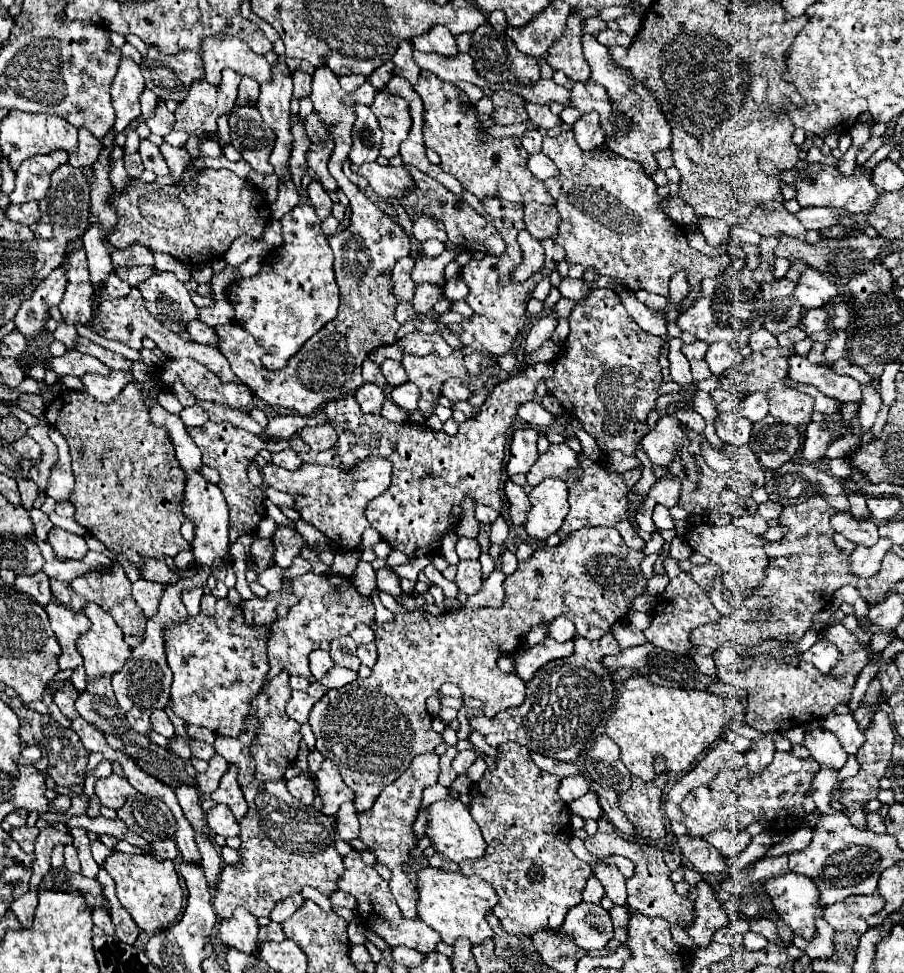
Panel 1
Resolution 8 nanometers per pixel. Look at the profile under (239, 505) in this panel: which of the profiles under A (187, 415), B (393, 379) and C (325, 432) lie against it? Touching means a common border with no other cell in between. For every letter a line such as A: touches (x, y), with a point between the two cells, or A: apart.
A: touches (197, 426)
B: apart
C: touches (303, 441)

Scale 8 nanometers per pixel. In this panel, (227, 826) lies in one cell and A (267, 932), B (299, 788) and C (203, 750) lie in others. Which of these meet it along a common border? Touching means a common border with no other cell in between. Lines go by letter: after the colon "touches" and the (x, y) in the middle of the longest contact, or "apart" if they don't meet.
A: apart
B: apart
C: apart

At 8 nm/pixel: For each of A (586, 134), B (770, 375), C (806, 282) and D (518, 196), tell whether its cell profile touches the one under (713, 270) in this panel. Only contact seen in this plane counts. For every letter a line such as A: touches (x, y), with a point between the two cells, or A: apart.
A: touches (578, 144)
B: apart
C: apart
D: touches (550, 193)

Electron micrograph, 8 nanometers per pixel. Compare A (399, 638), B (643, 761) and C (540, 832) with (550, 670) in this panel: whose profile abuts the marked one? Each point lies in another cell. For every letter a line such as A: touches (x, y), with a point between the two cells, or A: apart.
A: touches (509, 707)
B: touches (612, 705)
C: touches (516, 742)

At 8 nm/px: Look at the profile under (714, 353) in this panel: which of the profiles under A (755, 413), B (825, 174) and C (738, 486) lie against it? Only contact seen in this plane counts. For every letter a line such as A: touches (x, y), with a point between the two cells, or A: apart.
A: apart
B: apart
C: apart

